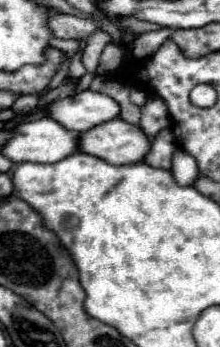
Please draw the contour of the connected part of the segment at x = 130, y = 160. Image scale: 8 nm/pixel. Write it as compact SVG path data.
M121 118L97 124L79 134L79 150L109 164L135 164L149 152L151 140L139 126Z

